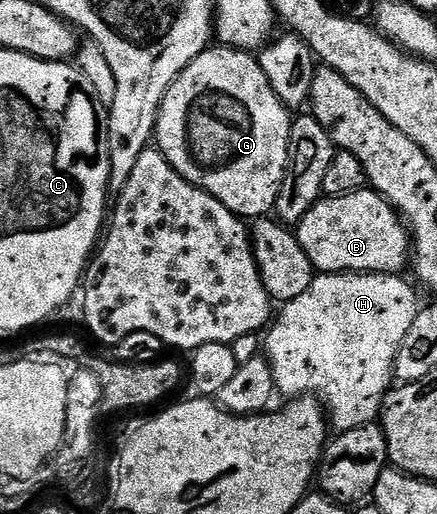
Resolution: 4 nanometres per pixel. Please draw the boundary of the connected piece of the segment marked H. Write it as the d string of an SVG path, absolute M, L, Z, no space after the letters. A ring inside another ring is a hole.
M318 273L316 277L314 277L313 283L311 284L311 288L307 288L307 292L303 292L303 296L295 296L295 300L291 300L290 302L284 303L280 307L279 313L276 315L275 321L268 327L267 337L264 339L263 346L267 351L267 357L269 359L269 363L271 364L271 372L273 373L273 379L275 380L275 384L277 385L277 394L283 396L286 394L286 399L292 400L294 398L304 398L306 396L316 396L323 403L326 411L328 421L331 423L332 429L334 426L334 431L340 432L342 430L350 430L351 428L359 428L360 426L368 426L370 424L376 423L378 421L379 415L383 409L383 403L385 401L386 394L389 393L391 389L391 383L394 381L395 375L393 373L393 365L395 364L395 360L399 356L399 348L403 344L404 338L407 336L407 332L411 329L411 324L415 321L415 316L417 315L417 311L419 309L419 301L417 302L417 294L413 291L414 283L412 281L404 282L404 277L401 274L323 274Z

